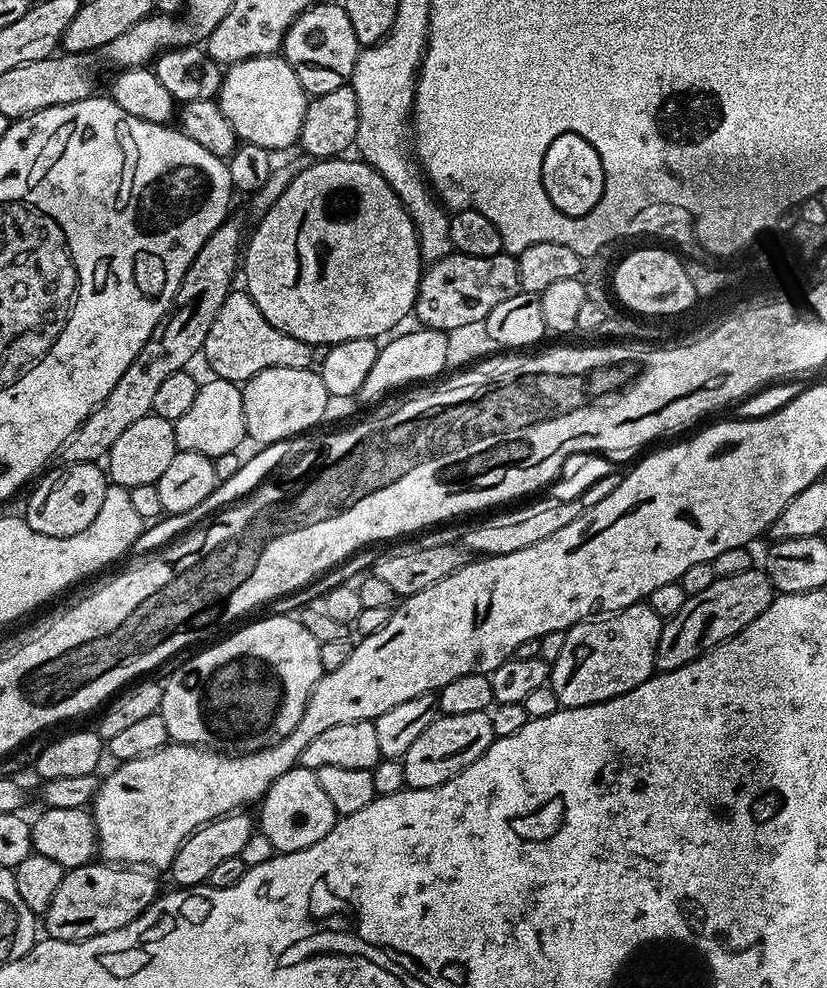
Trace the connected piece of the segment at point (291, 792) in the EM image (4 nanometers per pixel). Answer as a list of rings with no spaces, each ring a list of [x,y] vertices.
[[[299,766],[286,770],[286,774],[282,774],[282,778],[278,778],[268,787],[268,793],[265,794],[263,800],[259,801],[259,808],[259,831],[264,832],[266,838],[270,838],[277,853],[306,850],[306,846],[314,846],[314,842],[318,842],[318,838],[326,838],[326,834],[330,834],[330,830],[338,819],[334,805],[330,803],[330,797],[326,795],[326,790],[322,790],[322,785],[319,784],[315,771]]]

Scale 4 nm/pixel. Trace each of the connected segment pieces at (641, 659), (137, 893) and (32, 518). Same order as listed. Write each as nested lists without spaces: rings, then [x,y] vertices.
[[[647,602],[626,606],[621,612],[613,612],[603,618],[581,620],[579,624],[564,633],[566,638],[558,658],[550,664],[550,686],[562,708],[581,708],[591,704],[600,704],[616,696],[634,690],[642,682],[654,675],[658,638],[662,619]]]
[[[93,862],[65,871],[50,906],[42,914],[42,928],[54,940],[85,940],[110,930],[118,930],[155,902],[158,889],[153,873],[136,866],[117,866],[111,862]]]
[[[64,462],[61,465],[61,468],[56,468],[53,472],[45,471],[35,481],[36,489],[28,496],[26,513],[30,530],[38,530],[38,534],[54,538],[66,538],[86,530],[86,526],[90,526],[94,518],[98,518],[98,510],[102,510],[106,490],[110,486],[105,469],[99,463]]]

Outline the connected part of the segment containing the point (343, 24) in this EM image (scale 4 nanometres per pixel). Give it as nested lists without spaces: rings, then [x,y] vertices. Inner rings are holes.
[[[318,2],[288,27],[288,33],[284,35],[282,55],[294,74],[298,74],[298,82],[302,82],[305,92],[317,96],[326,94],[329,90],[338,90],[338,86],[351,81],[361,51],[362,46],[358,38],[354,38],[354,26],[350,26],[350,18],[346,18],[343,3]]]

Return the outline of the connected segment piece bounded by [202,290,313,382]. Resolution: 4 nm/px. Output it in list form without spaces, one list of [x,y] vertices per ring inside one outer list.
[[[233,290],[228,293],[226,302],[222,302],[222,310],[218,310],[214,317],[210,334],[206,334],[202,360],[208,363],[208,368],[212,371],[209,373],[213,377],[243,382],[254,378],[254,374],[271,368],[312,368],[310,350],[310,344],[275,328],[262,314],[262,310],[258,310],[247,291]]]

